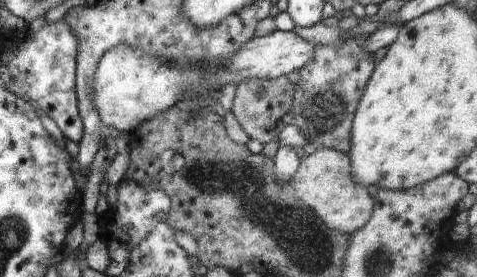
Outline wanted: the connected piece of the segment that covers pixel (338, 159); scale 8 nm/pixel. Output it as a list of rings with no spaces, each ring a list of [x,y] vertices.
[[[322,147],[300,160],[300,167],[290,181],[296,188],[297,199],[308,204],[313,213],[329,229],[344,234],[355,233],[365,227],[375,212],[377,202],[368,188],[357,185],[352,174],[352,160],[348,153]]]

